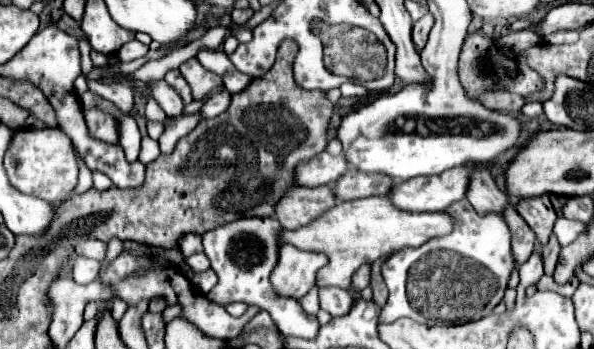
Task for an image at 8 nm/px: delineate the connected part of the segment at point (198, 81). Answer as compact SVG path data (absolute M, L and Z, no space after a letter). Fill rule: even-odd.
M191 58L191 60L183 62L183 64L179 66L179 70L181 70L183 78L187 80L187 84L191 86L195 100L201 100L211 88L223 84L221 76L217 76L217 74L209 72L207 68L203 68L197 58Z

